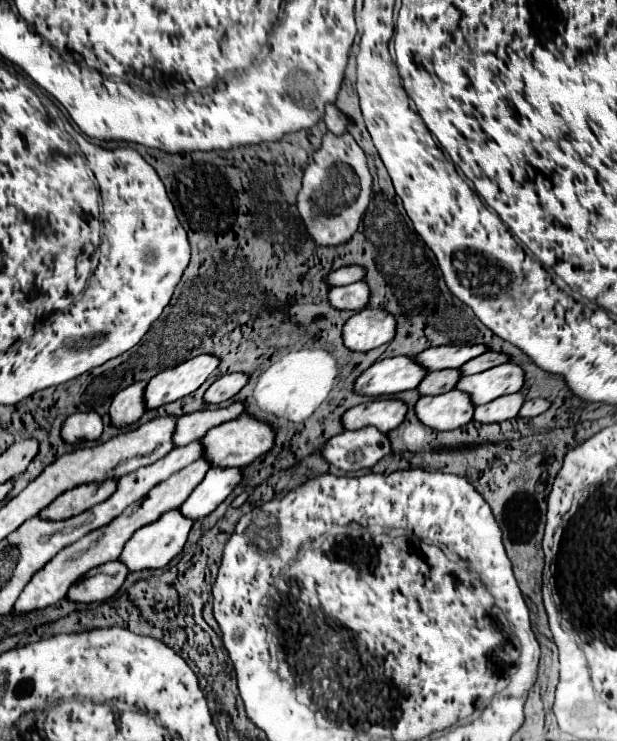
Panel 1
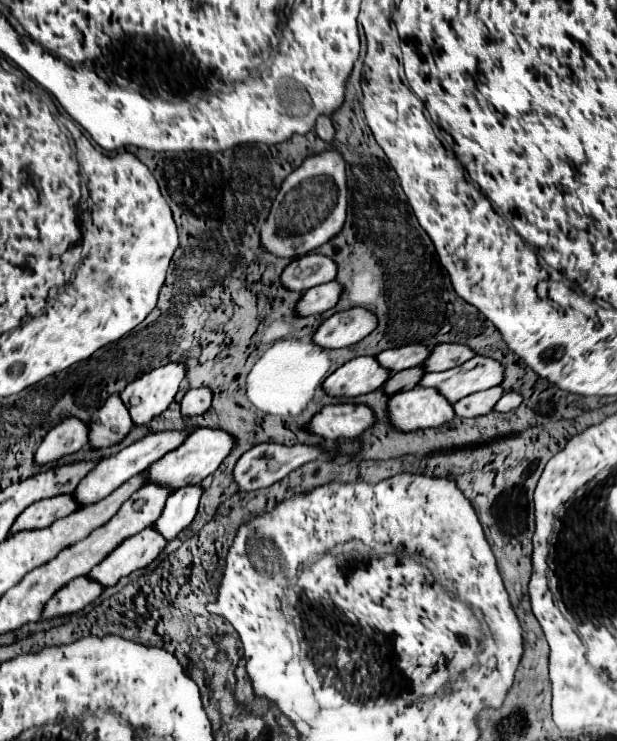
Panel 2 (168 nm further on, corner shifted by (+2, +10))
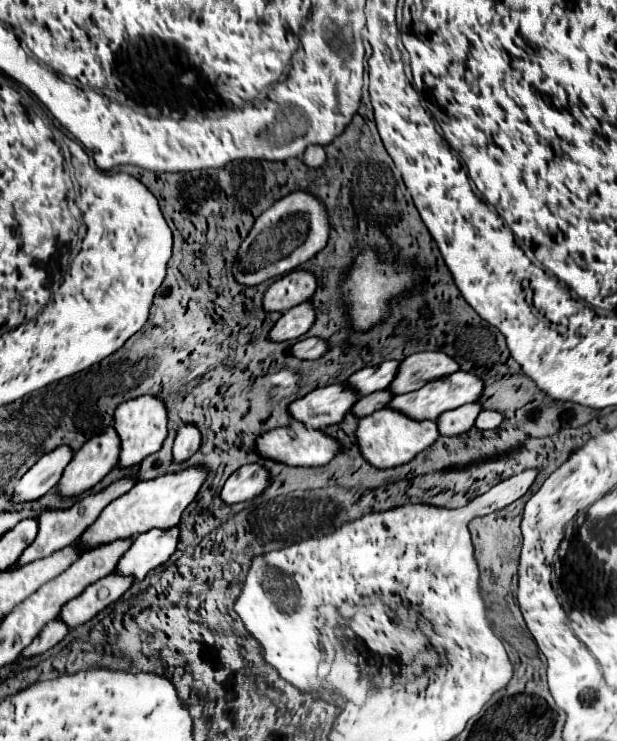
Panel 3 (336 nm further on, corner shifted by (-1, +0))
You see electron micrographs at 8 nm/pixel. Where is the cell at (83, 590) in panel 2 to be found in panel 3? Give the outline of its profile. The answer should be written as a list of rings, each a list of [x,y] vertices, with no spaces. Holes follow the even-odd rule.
[[[59,619],[49,621],[43,631],[33,639],[33,643],[21,653],[21,657],[31,657],[31,655],[39,655],[45,653],[47,649],[51,649],[53,645],[57,645],[65,635],[69,633],[69,629],[65,629],[65,625]]]

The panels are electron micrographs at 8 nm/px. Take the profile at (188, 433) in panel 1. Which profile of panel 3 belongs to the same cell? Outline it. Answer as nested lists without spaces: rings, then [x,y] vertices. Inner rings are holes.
[[[135,475],[131,477],[123,477],[123,479],[117,479],[115,483],[111,483],[109,487],[97,491],[97,493],[89,493],[85,497],[81,497],[79,501],[75,501],[75,505],[67,507],[67,509],[57,509],[57,511],[49,511],[49,515],[41,515],[39,517],[39,533],[37,533],[37,539],[23,551],[21,559],[15,563],[17,567],[29,563],[29,561],[35,561],[35,559],[41,559],[41,557],[47,557],[51,555],[53,551],[65,547],[65,545],[71,545],[77,537],[83,535],[85,527],[91,527],[95,523],[95,519],[99,517],[99,513],[105,509],[105,503],[111,503],[113,499],[117,499],[117,495],[125,495],[125,491],[129,491],[129,487],[133,487],[133,483],[137,483],[139,479]]]

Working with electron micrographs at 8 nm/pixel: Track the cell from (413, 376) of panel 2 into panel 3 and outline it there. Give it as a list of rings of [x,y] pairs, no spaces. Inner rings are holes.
[[[385,389],[385,391],[375,391],[375,393],[371,393],[371,395],[361,397],[361,399],[357,401],[357,405],[351,409],[351,413],[355,413],[357,417],[371,415],[373,411],[379,411],[379,409],[387,407],[393,397],[395,397],[395,395],[393,395],[389,389]]]

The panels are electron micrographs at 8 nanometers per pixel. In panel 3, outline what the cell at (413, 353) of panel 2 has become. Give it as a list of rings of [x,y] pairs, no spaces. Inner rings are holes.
[[[385,361],[385,363],[373,365],[373,367],[365,367],[357,373],[353,373],[347,379],[347,385],[355,387],[359,391],[359,395],[369,395],[373,391],[387,389],[393,383],[399,365],[401,365],[399,361]]]

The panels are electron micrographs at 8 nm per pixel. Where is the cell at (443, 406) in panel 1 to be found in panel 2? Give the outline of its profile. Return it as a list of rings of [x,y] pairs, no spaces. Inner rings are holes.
[[[424,387],[392,395],[386,403],[386,411],[392,429],[402,433],[440,427],[454,419],[452,405],[436,389]]]

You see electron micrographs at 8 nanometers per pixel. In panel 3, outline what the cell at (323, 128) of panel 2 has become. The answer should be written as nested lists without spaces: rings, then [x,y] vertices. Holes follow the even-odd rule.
[[[311,145],[305,153],[303,153],[303,161],[309,165],[309,167],[321,167],[325,163],[327,155],[325,155],[325,149],[321,145]]]

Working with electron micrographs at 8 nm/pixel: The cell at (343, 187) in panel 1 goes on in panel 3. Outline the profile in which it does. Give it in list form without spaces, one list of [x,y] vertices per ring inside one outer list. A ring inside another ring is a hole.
[[[293,191],[289,195],[285,195],[283,199],[275,201],[253,225],[251,233],[247,235],[247,239],[241,243],[239,247],[239,261],[237,265],[233,267],[233,273],[237,277],[239,283],[245,283],[245,285],[257,285],[257,283],[263,283],[267,279],[273,279],[273,277],[281,277],[289,271],[293,271],[295,267],[303,265],[305,261],[309,261],[313,255],[317,255],[317,251],[321,251],[321,247],[325,247],[325,243],[329,243],[329,213],[325,211],[325,203],[309,193],[309,191]]]

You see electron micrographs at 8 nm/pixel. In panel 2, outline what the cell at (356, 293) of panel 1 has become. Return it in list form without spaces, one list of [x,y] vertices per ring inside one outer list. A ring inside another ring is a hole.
[[[334,281],[322,283],[322,285],[302,293],[300,301],[294,307],[294,315],[296,317],[320,315],[320,313],[332,309],[336,303],[338,303],[338,285],[334,285]]]

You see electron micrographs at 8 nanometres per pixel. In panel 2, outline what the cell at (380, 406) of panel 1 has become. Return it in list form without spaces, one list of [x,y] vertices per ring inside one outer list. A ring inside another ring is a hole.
[[[330,405],[320,409],[308,423],[306,429],[326,441],[358,437],[374,421],[372,411],[366,405]]]

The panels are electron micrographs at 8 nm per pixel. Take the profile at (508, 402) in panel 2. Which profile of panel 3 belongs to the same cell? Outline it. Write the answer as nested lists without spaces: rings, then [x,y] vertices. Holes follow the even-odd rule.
[[[481,411],[479,419],[477,419],[477,429],[495,429],[503,423],[505,415],[501,415],[499,411]]]

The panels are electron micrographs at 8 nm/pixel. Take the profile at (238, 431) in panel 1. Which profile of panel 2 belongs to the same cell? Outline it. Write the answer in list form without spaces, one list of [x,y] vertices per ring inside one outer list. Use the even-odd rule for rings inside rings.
[[[196,429],[180,447],[166,453],[162,459],[152,463],[146,471],[142,471],[144,485],[158,485],[168,487],[172,491],[178,491],[186,485],[198,485],[204,477],[212,475],[218,465],[224,461],[224,457],[234,447],[234,437],[218,431],[218,429]]]

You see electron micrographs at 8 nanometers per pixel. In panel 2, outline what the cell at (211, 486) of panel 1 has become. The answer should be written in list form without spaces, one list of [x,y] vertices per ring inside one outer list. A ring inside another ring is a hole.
[[[194,485],[190,489],[178,489],[178,493],[174,493],[166,499],[166,505],[164,505],[160,517],[152,523],[152,527],[166,541],[176,539],[176,535],[192,523],[196,511],[198,511],[198,501],[200,501],[198,485]]]

